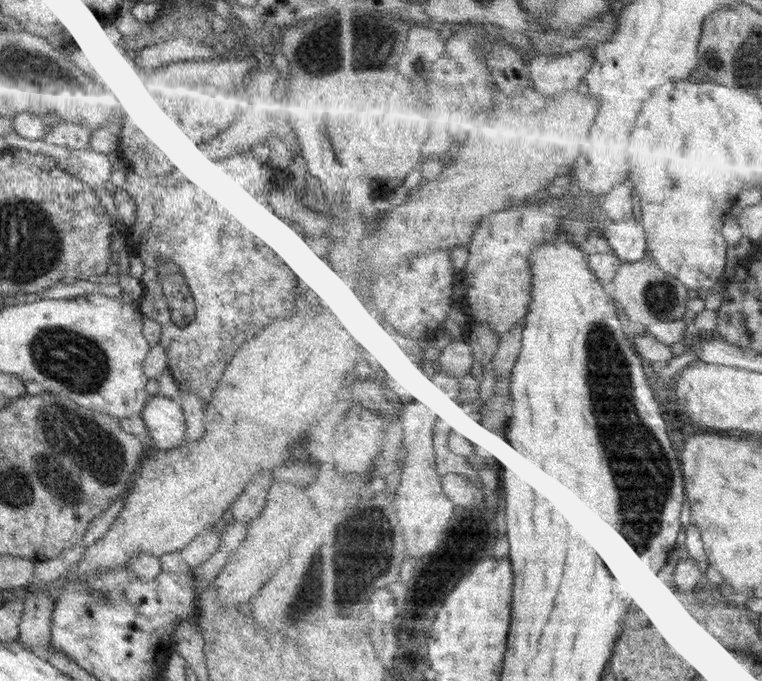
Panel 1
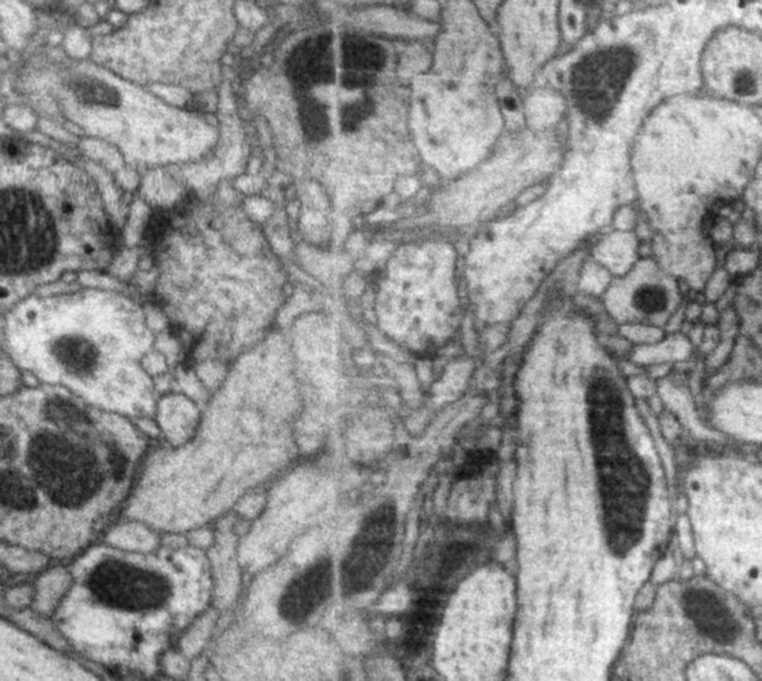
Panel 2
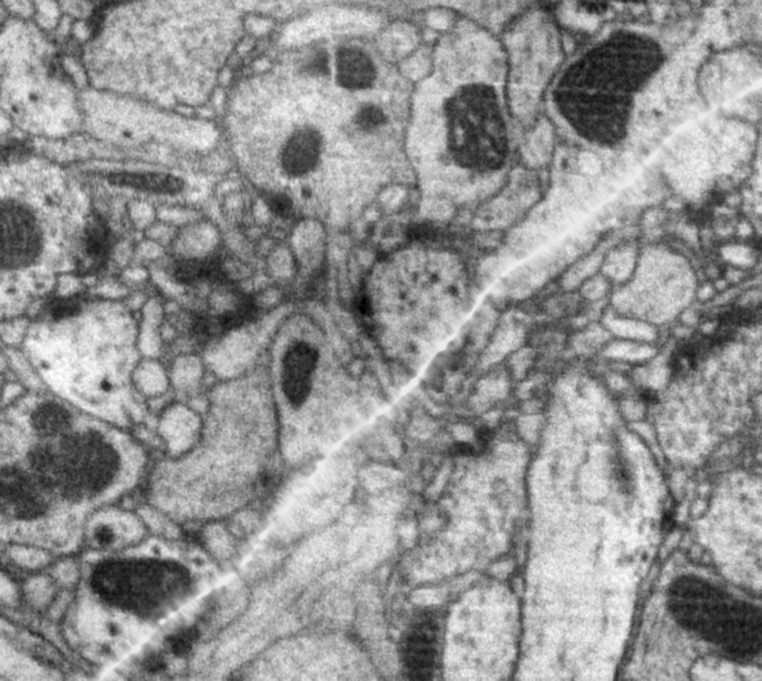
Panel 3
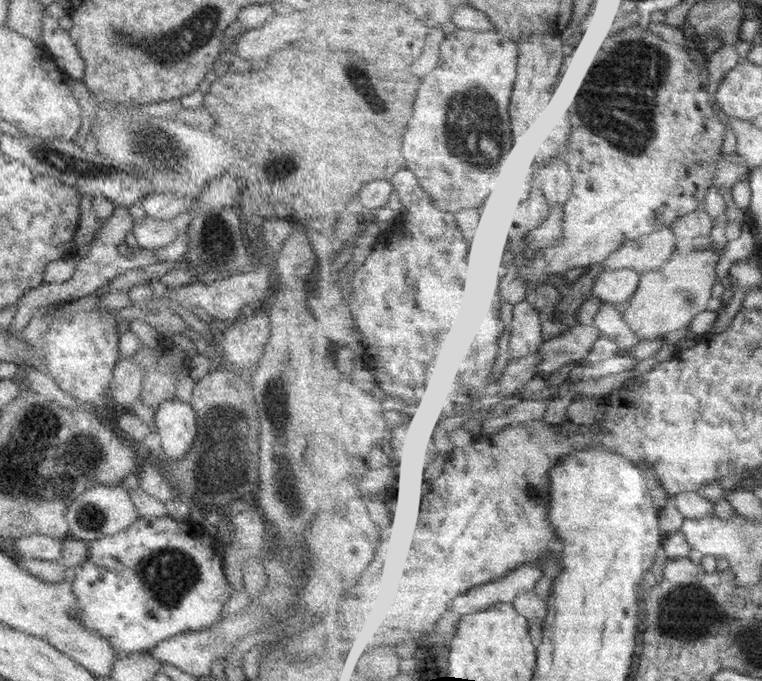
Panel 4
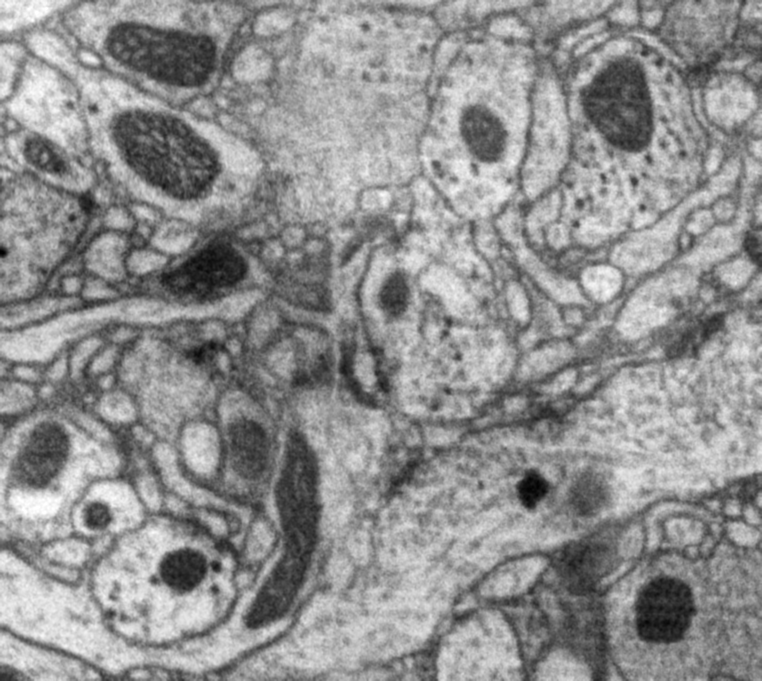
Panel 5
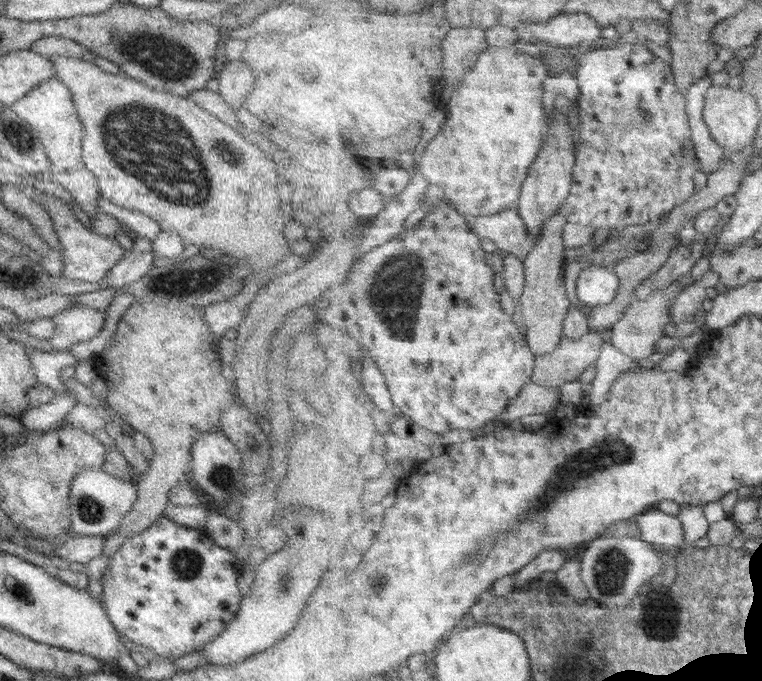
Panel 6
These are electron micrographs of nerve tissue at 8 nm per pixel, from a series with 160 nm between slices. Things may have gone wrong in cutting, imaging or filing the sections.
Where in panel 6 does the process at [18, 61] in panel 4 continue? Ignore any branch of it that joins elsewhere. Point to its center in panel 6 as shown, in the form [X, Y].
[49, 108]

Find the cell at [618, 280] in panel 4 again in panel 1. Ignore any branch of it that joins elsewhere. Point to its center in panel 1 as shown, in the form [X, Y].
[628, 240]

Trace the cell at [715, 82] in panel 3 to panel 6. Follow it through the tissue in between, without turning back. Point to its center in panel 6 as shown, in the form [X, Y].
[733, 116]

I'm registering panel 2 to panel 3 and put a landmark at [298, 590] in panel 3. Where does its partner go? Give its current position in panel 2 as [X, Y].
[293, 594]

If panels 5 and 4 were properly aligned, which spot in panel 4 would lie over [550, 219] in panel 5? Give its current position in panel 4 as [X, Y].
[563, 224]

